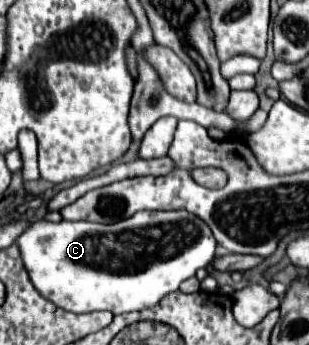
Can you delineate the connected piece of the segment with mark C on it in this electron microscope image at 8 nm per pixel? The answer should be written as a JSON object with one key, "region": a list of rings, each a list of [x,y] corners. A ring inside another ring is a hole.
{"region":[[[136,212],[130,218],[118,220],[114,224],[96,222],[34,222],[22,236],[16,238],[20,246],[24,266],[34,282],[36,290],[52,300],[58,308],[70,312],[94,312],[108,310],[112,314],[124,314],[132,310],[144,310],[158,304],[162,296],[178,290],[180,282],[194,276],[198,268],[208,268],[214,258],[214,236],[204,220],[186,212]]]}

